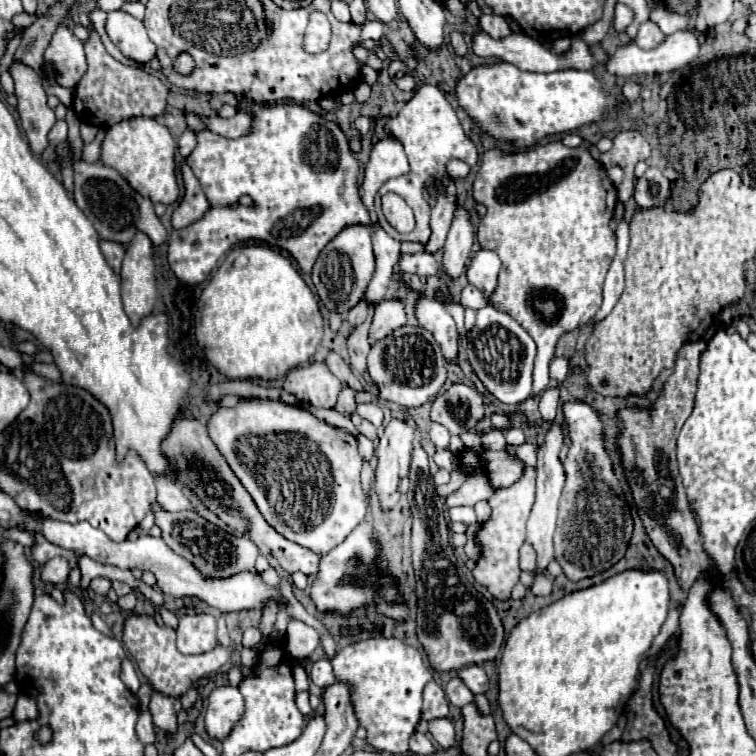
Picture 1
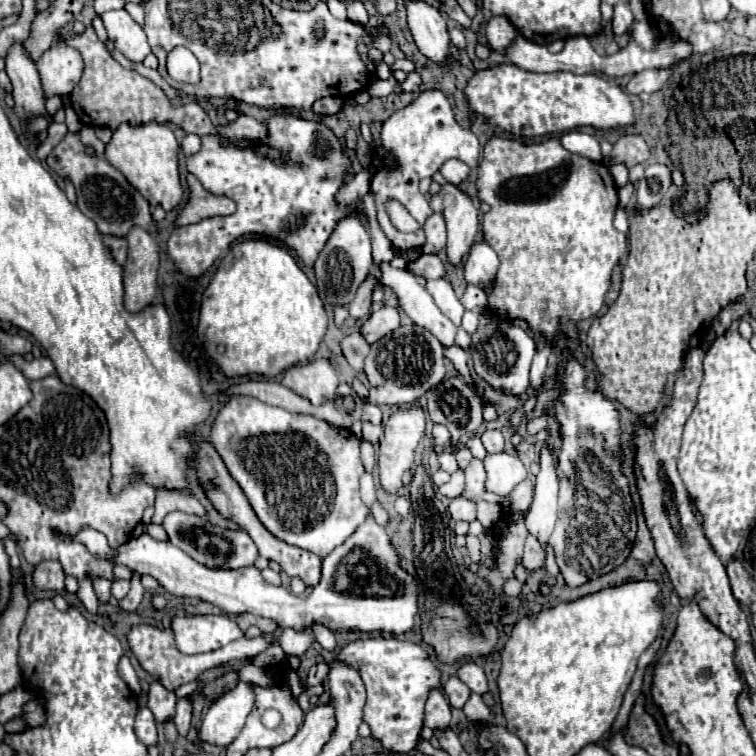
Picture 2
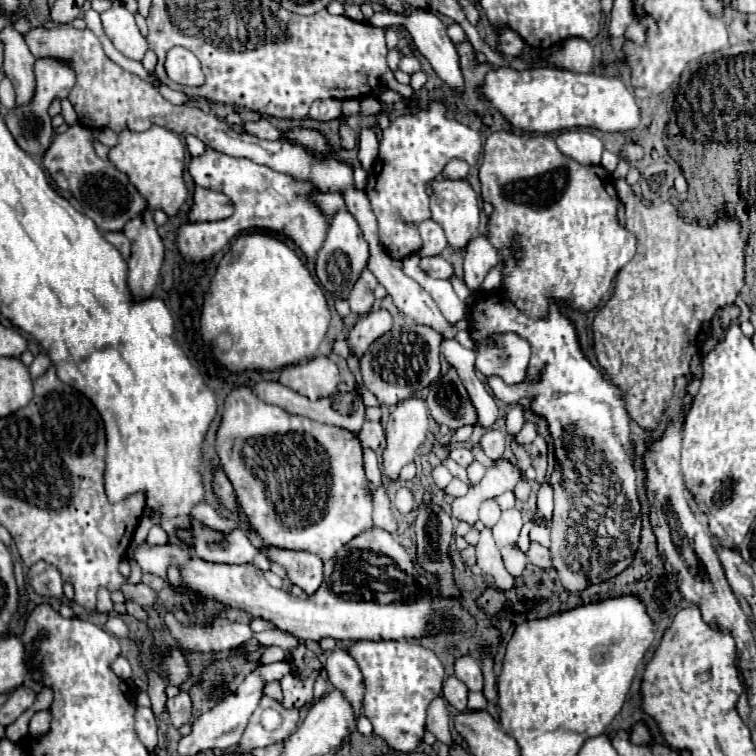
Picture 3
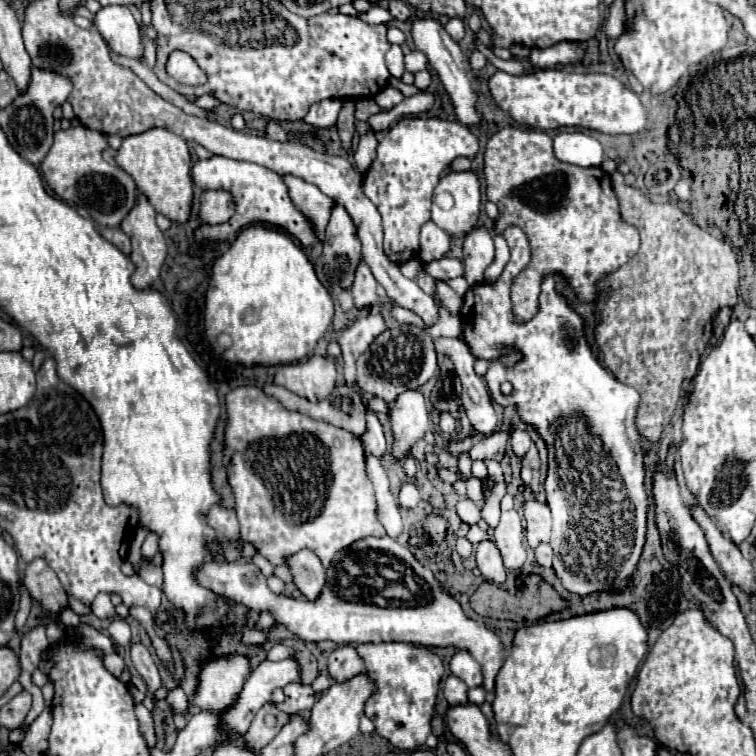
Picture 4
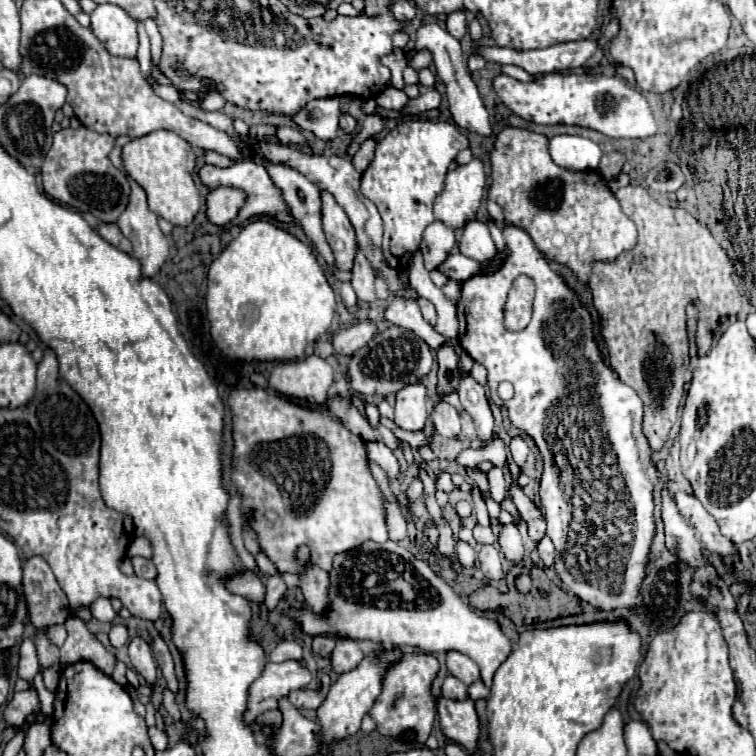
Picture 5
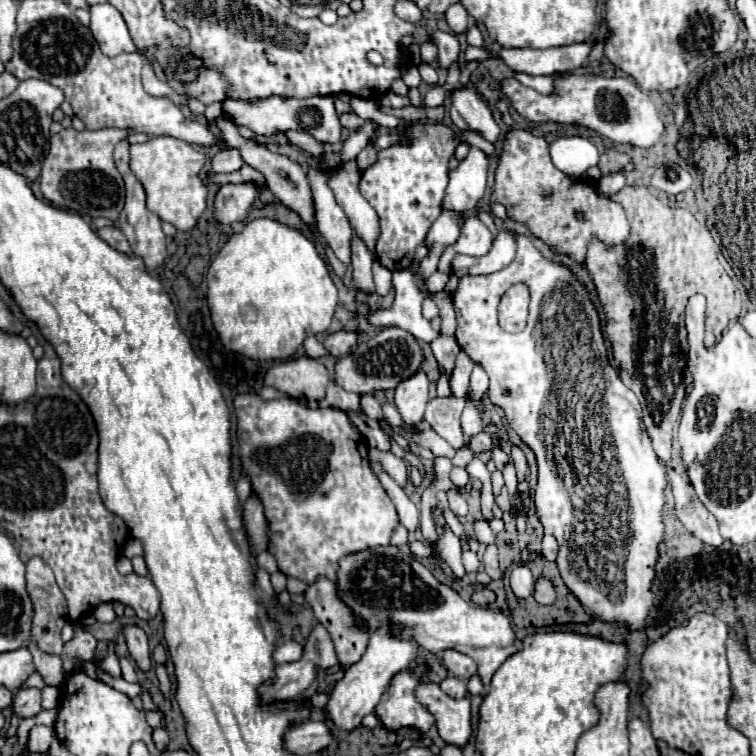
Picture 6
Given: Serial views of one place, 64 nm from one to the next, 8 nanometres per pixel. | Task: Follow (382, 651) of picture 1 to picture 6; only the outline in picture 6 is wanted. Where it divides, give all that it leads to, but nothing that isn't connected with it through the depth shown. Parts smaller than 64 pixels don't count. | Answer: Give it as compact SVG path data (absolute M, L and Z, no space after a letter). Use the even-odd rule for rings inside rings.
M418 664L414 670L404 670L392 680L388 692L384 692L374 710L386 730L398 730L404 726L418 728L422 734L430 730L434 716L414 696L414 690L422 684L420 674L426 674L428 668L428 664Z

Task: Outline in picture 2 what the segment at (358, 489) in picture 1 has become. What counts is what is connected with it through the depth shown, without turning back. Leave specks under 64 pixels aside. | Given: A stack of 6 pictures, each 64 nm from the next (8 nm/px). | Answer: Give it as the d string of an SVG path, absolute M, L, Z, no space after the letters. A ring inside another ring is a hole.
M232 396L230 402L218 412L214 420L210 442L222 456L232 478L244 490L260 522L276 538L288 544L310 550L316 556L324 558L336 546L340 546L368 516L368 508L362 504L358 490L358 480L364 472L360 460L360 442L346 428L336 428L308 414L292 414L284 408L264 404L250 396ZM328 472L336 486L336 492L334 496L330 496L330 500L328 500Z

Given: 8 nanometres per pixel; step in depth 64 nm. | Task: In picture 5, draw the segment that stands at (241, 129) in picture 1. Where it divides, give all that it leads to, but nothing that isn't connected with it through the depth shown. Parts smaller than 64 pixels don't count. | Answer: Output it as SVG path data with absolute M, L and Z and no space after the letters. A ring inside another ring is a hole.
M278 126L276 128L276 136L282 144L298 144L298 146L306 146L306 140L302 138L300 132L296 132L294 128L288 126Z

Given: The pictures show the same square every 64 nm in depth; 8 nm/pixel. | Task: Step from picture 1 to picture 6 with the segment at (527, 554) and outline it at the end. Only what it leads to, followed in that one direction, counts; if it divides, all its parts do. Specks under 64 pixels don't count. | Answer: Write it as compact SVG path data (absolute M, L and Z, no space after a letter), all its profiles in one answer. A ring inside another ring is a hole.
M544 536L544 538L542 538L542 556L544 556L546 560L554 562L554 560L556 560L556 554L558 554L558 544L556 544L556 540L554 540L552 536Z

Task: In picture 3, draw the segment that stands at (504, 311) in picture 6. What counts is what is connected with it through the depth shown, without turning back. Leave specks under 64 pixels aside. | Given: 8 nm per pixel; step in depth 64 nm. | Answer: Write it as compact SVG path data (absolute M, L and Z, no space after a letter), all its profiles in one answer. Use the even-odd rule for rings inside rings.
M494 132L488 136L486 144L484 144L484 158L482 158L482 166L480 166L480 186L482 186L482 200L490 202L494 206L494 212L488 216L488 240L490 244L500 252L502 248L506 248L510 252L508 258L502 260L502 284L500 284L500 292L504 294L504 298L516 306L522 314L526 314L532 320L542 320L548 318L548 310L550 310L550 302L558 302L558 300L566 300L574 310L578 312L590 312L594 308L598 308L604 300L604 296L610 292L612 280L618 274L618 270L632 260L634 252L636 252L636 238L618 224L616 212L618 212L618 194L614 188L614 178L610 172L606 172L602 166L582 166L576 160L564 156L558 146L556 140L552 136L542 136L542 134L516 134L516 132Z

